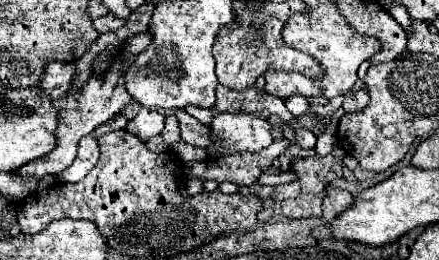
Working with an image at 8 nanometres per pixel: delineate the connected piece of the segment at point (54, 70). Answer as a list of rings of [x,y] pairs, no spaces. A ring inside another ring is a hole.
[[[48,62],[44,72],[42,72],[42,78],[38,82],[38,88],[46,96],[50,96],[52,100],[62,98],[62,96],[66,96],[68,88],[70,88],[74,72],[76,72],[76,64],[70,64],[70,62]]]

